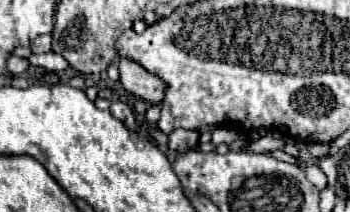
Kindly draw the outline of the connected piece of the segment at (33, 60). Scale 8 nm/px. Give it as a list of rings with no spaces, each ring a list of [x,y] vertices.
[[[50,52],[50,54],[38,54],[38,56],[36,54],[30,54],[26,60],[32,66],[42,66],[42,68],[46,68],[50,72],[64,72],[64,70],[70,68],[70,64],[62,56],[58,56],[54,52]]]

